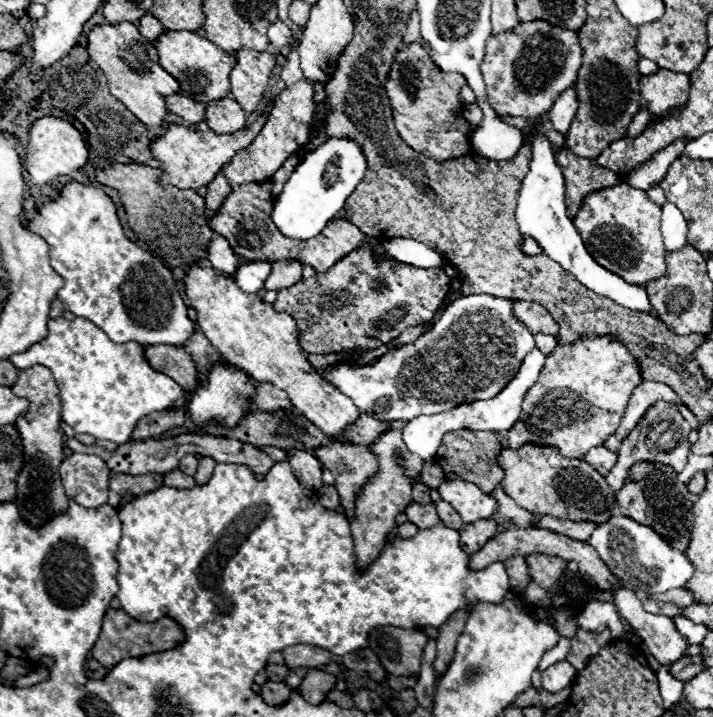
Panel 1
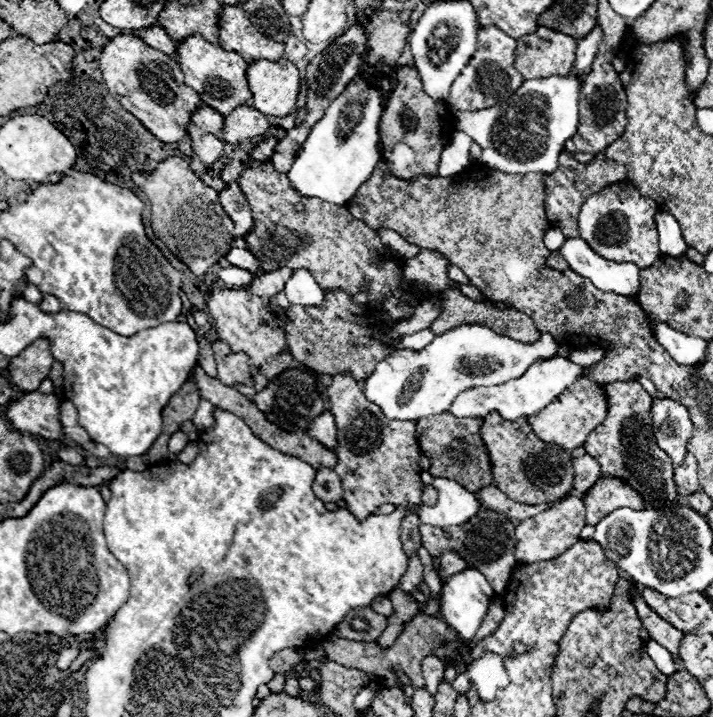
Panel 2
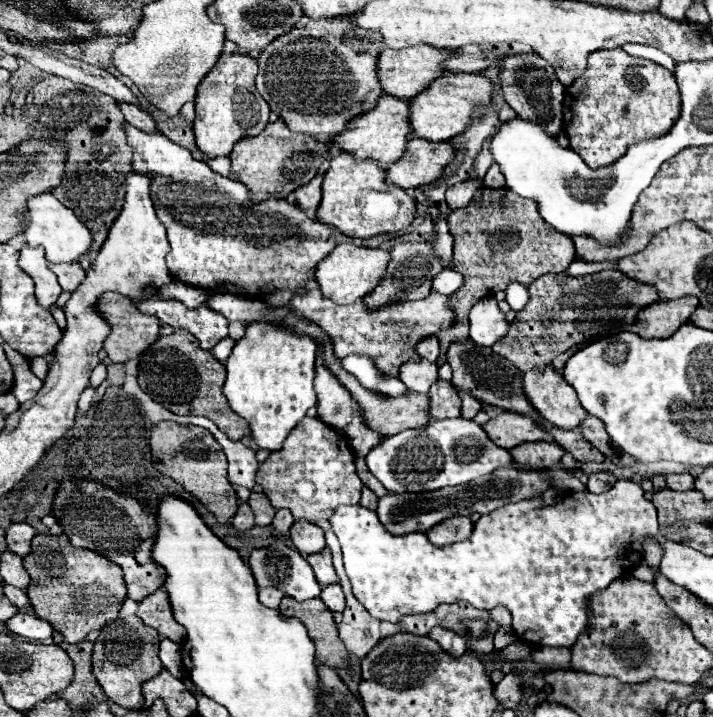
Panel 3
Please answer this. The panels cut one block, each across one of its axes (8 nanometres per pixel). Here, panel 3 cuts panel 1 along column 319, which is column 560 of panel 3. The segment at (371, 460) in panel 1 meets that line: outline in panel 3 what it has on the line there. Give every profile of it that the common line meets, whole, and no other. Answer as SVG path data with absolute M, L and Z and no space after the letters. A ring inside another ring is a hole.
M524 442L512 448L510 454L524 468L536 470L536 468L546 468L560 462L560 458L564 456L564 450L558 448L558 444L550 444L550 442Z

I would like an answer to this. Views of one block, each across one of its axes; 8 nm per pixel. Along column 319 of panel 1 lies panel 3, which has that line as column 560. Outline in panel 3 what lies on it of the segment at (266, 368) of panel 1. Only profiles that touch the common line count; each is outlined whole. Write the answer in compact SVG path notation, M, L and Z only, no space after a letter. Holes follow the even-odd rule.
M552 366L526 372L524 390L542 418L558 428L574 430L586 418L586 410L578 404L574 388L564 384L564 376Z

